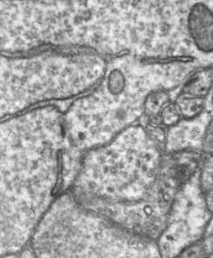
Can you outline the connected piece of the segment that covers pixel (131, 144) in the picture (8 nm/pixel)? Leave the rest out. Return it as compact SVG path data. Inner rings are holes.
M133 124L126 127L107 145L91 149L85 153L82 168L71 188L75 200L79 204L97 197L123 202L142 200L157 178L162 154L162 144L153 140L142 125Z

